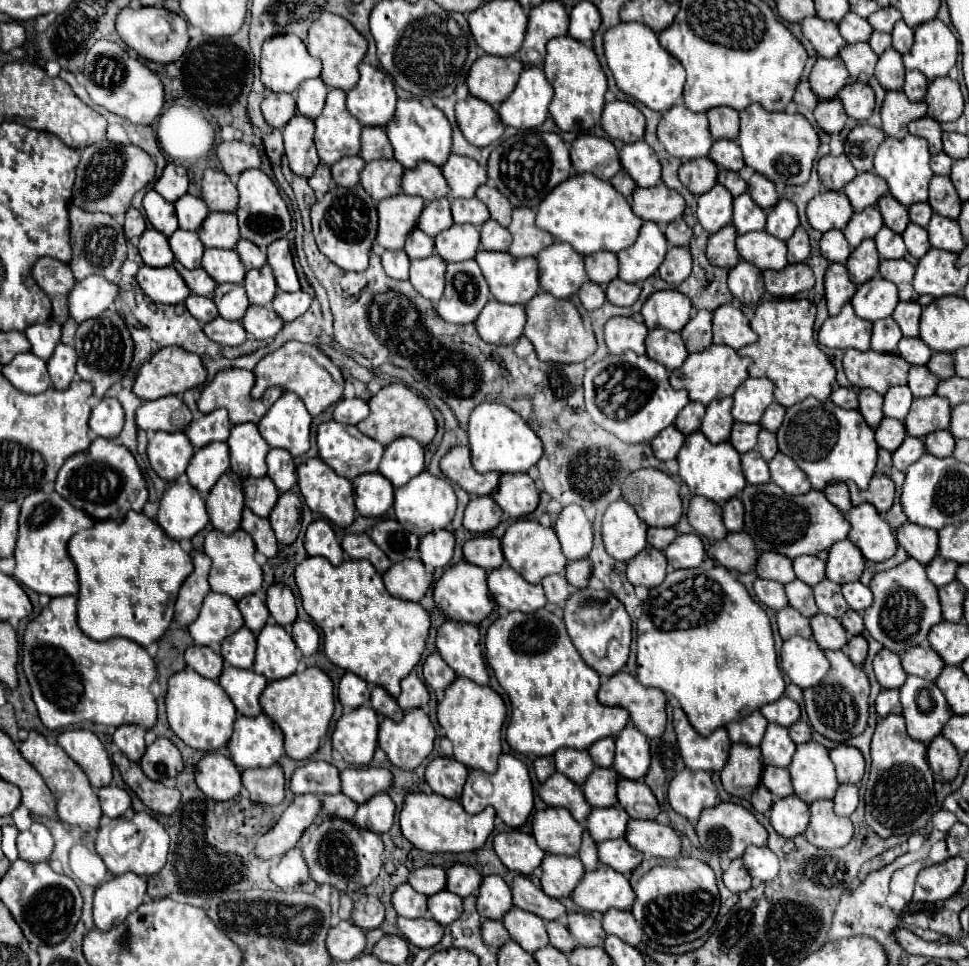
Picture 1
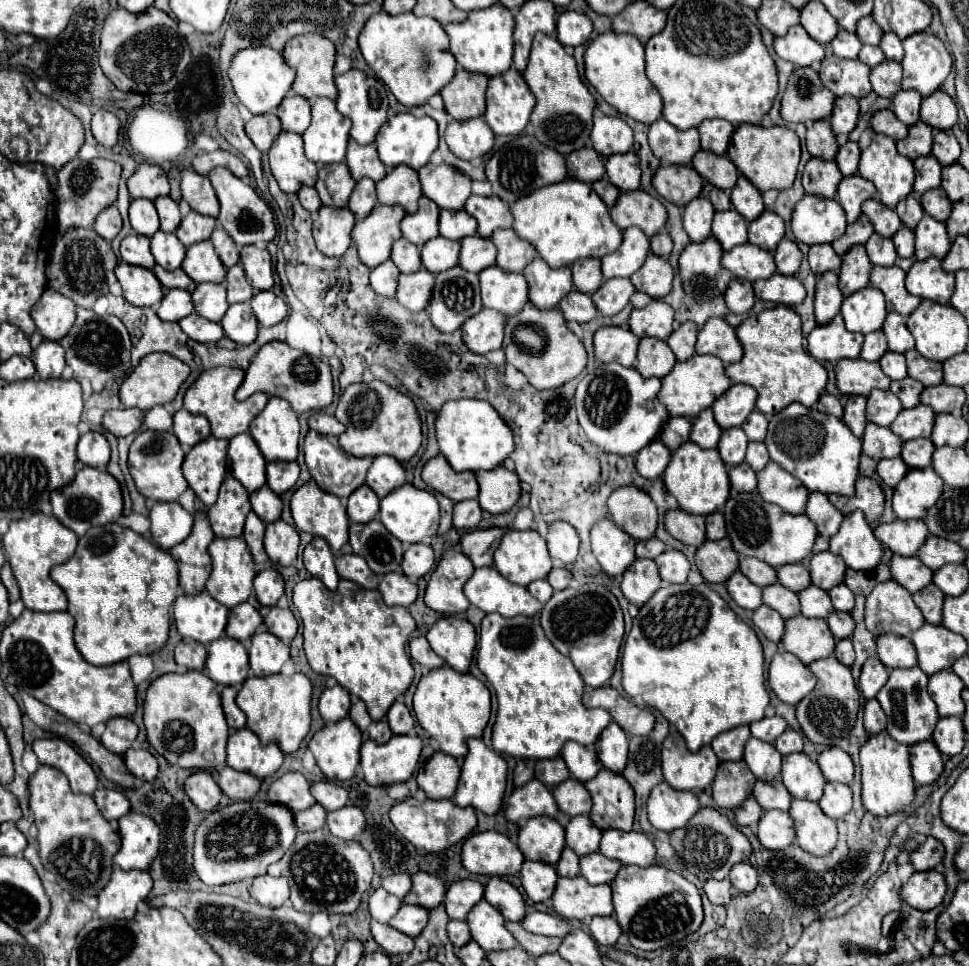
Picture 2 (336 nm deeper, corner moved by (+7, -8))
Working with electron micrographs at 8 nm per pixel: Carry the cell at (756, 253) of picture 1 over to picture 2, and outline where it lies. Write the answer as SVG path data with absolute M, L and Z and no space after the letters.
M751 243L737 245L735 249L727 251L721 257L721 265L729 269L735 277L747 279L747 281L757 281L757 279L767 279L775 273L775 261L773 253L755 247Z

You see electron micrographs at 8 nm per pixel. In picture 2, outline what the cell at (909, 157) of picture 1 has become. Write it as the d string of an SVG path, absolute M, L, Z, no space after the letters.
M875 135L873 141L861 151L861 159L859 159L859 175L869 179L871 183L875 183L879 199L883 205L887 207L895 207L903 197L907 197L913 191L913 179L915 179L915 169L911 159L903 157L897 147L895 141L887 135Z

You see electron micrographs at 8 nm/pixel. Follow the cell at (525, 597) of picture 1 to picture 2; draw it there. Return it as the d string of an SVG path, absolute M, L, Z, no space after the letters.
M495 567L475 569L463 591L471 605L483 609L485 613L499 613L503 617L533 617L543 607L535 597L531 597L527 587L503 579Z

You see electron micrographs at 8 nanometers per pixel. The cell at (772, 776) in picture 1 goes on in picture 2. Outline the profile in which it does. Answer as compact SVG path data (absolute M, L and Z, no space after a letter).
M775 779L771 783L767 781L757 781L753 787L753 797L757 799L757 803L769 811L769 809L779 809L779 811L787 811L789 803L791 803L791 795L785 789L785 785L781 783L781 779Z

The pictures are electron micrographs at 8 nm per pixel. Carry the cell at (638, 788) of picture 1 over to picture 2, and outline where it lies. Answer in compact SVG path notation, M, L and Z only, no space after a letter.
M601 769L591 781L585 783L591 793L591 821L601 829L623 829L631 831L635 817L635 797L631 785L619 773Z

